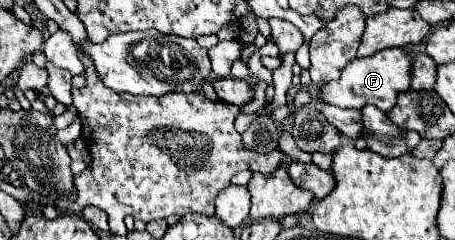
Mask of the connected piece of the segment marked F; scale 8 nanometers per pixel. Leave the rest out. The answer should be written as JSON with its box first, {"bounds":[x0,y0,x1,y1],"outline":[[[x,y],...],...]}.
{"bounds":[319,47,413,113],"outline":[[[401,47],[383,49],[371,57],[353,59],[351,63],[347,63],[347,67],[343,69],[343,73],[337,81],[325,83],[321,87],[319,97],[325,103],[345,107],[345,109],[347,107],[361,109],[363,105],[371,103],[387,113],[395,105],[395,97],[403,91],[409,91],[409,87],[411,87],[411,63],[413,63],[413,57]]]}

